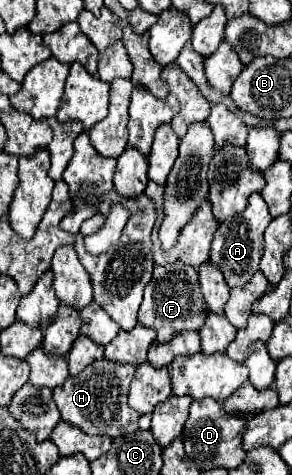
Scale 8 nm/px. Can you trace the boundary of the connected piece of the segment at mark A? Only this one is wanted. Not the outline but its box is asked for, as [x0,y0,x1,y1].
[211,194,271,288]

